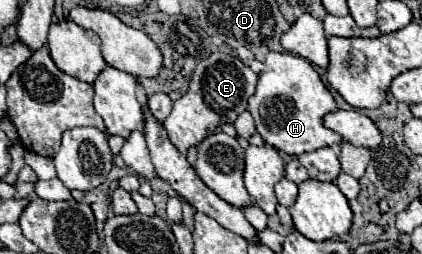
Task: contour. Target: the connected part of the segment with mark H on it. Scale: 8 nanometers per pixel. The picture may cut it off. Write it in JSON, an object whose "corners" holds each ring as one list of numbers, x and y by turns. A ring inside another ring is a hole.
{"corners":[[269,53,265,65,267,71,259,75,257,89,249,97,249,113,253,115,257,133,265,139,265,143,289,155,341,145,341,137,321,123,325,113,337,111,337,105,313,65,291,53]]}

